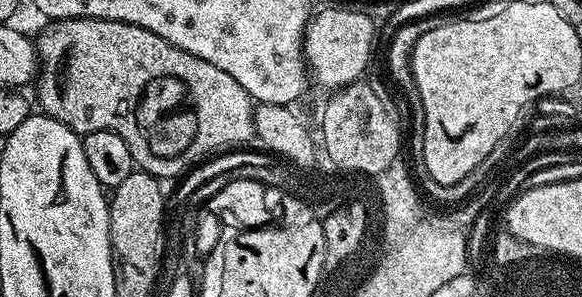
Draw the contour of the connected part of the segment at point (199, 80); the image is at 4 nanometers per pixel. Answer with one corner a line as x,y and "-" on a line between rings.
60,18
47,25
51,26
45,27
40,32
39,38
37,37
37,53
41,69
38,71
33,89
35,89
34,97
37,99
38,109
61,124
65,124
80,136
98,130
117,132
117,136
121,136
121,140
129,144
129,152
138,169
146,170
147,173
154,174
160,180
175,178
178,174
185,173
190,166
197,165
206,154
211,154
214,150
227,152
232,148
242,147
239,146
242,142
252,141
256,137
253,99
247,95
245,88
241,88
241,84
237,84
237,80
233,80
233,76
229,76
229,72
221,72
221,68
216,68
214,64
194,58
189,52
171,46
161,36
128,22
114,22
108,18

